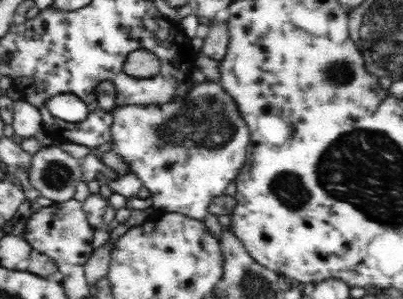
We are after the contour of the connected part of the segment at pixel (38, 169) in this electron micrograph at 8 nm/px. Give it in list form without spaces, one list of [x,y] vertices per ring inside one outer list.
[[[54,144],[41,147],[33,154],[33,166],[28,174],[30,184],[39,191],[40,196],[55,203],[73,199],[75,188],[84,180],[81,160]]]

